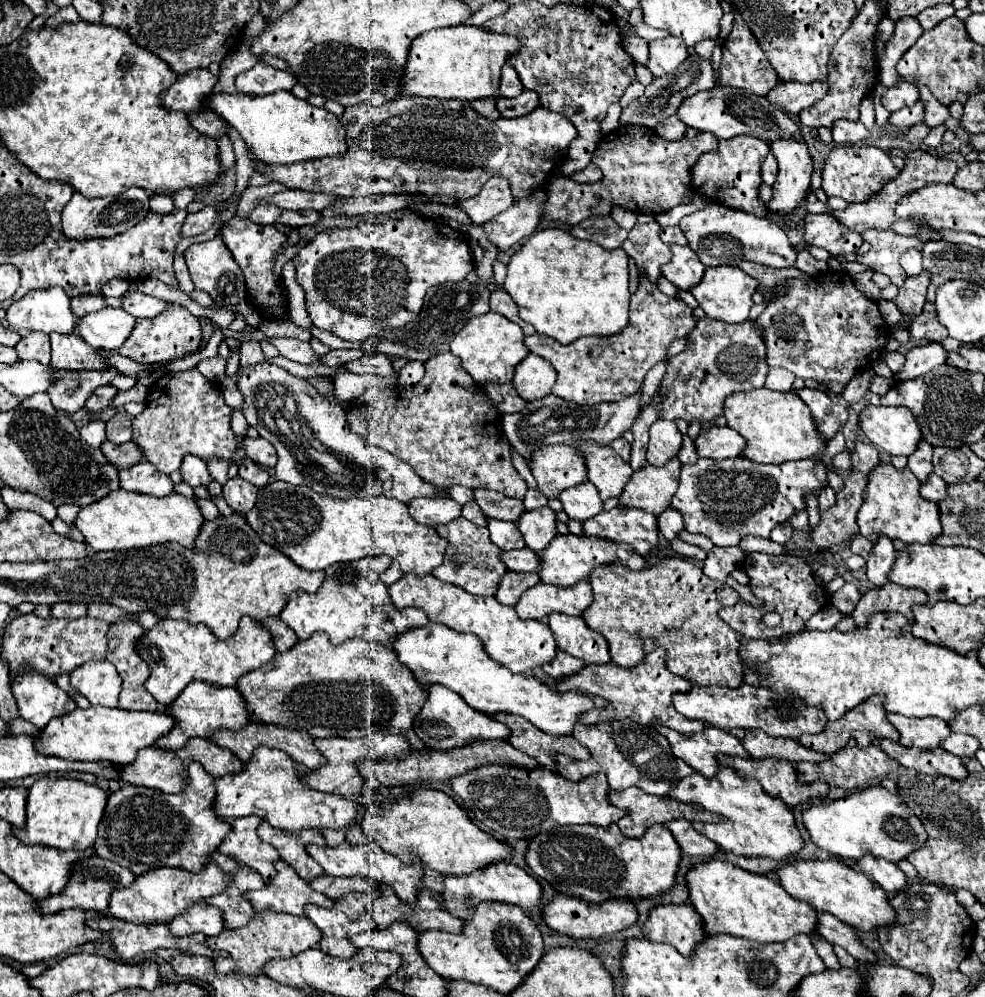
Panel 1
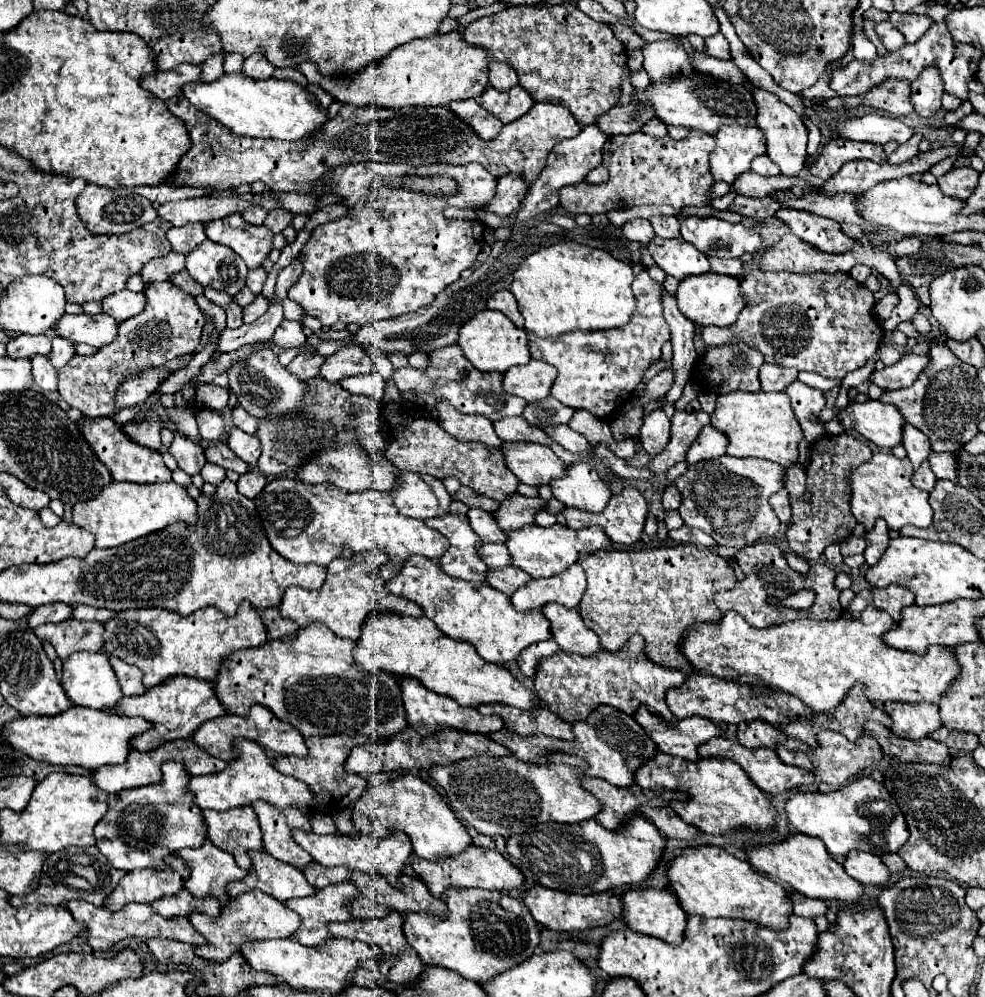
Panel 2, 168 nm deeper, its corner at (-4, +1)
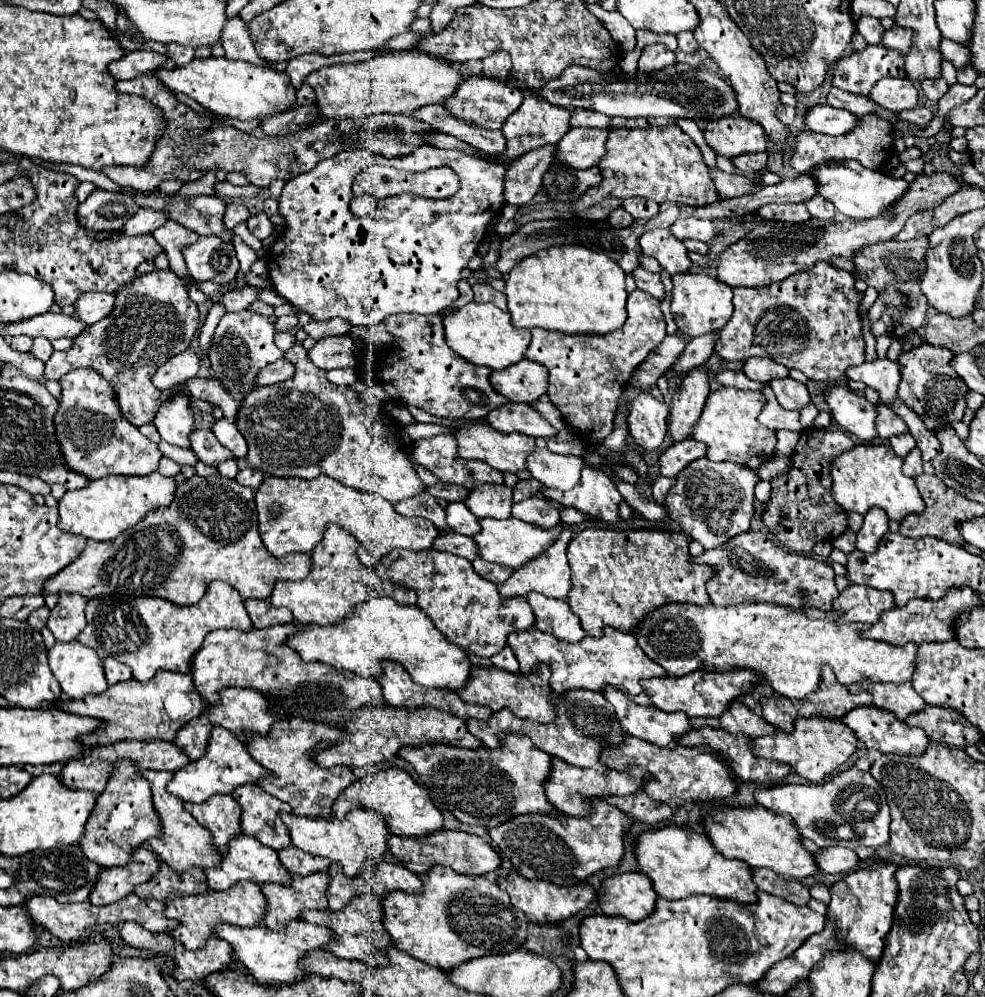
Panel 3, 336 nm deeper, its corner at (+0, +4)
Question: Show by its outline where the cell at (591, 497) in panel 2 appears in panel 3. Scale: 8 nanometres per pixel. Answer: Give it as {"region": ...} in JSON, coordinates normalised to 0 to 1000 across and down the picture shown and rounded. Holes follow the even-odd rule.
{"region":[[[545,446],[541,456],[535,460],[535,468],[541,480],[549,482],[553,488],[578,492],[588,484],[594,464],[590,458],[565,456],[559,454],[553,446]]]}

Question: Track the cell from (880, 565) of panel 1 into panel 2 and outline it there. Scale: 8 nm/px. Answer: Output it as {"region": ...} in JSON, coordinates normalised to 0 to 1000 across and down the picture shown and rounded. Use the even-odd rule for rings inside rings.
{"region":[[[890,520],[886,532],[882,532],[878,536],[878,542],[882,542],[882,548],[878,550],[876,558],[878,558],[878,564],[882,568],[886,568],[892,564],[892,560],[896,558],[896,554],[901,552],[901,546],[903,546],[903,530],[896,520]]]}

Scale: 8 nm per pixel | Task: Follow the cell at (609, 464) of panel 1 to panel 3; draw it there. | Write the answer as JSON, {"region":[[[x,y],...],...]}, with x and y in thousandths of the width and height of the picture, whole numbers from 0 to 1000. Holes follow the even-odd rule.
{"region":[[[515,404],[498,412],[494,422],[505,432],[513,432],[513,434],[525,432],[543,440],[557,440],[568,434],[555,420],[551,420],[539,406],[533,404]]]}

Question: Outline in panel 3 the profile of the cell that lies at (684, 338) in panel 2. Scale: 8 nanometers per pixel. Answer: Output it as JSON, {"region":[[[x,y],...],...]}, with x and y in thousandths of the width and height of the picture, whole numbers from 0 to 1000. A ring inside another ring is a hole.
{"region":[[[647,268],[647,272],[643,272],[643,278],[645,278],[647,288],[653,290],[653,292],[657,292],[657,294],[663,296],[665,300],[673,302],[673,300],[677,298],[669,274],[659,274],[659,272],[655,272],[653,268]]]}

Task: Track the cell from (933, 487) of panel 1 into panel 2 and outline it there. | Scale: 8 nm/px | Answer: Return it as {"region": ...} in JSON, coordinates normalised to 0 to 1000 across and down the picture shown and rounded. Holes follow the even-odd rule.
{"region":[[[939,461],[937,463],[937,467],[933,467],[929,473],[927,473],[927,485],[931,487],[931,489],[935,489],[935,491],[947,491],[947,487],[949,487],[949,483],[951,483],[951,479],[949,479],[949,475],[943,471],[943,463]]]}

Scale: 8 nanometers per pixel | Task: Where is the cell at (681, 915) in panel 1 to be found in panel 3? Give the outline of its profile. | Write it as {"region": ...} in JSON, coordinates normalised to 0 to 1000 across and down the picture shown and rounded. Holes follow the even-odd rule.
{"region":[[[628,876],[612,884],[608,910],[614,918],[630,918],[643,926],[657,922],[667,910],[667,896],[655,876]]]}

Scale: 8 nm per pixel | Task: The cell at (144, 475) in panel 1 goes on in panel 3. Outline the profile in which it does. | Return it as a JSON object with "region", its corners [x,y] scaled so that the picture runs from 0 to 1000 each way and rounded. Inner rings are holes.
{"region":[[[76,370],[60,384],[64,394],[56,414],[56,432],[68,468],[90,480],[103,480],[109,476],[151,476],[159,472],[161,460],[165,458],[161,448],[143,436],[137,426],[125,420],[115,390],[98,372]]]}

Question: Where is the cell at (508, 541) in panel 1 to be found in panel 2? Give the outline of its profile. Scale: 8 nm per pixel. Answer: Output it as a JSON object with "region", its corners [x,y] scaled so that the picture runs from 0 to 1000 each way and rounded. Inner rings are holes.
{"region":[[[476,510],[474,514],[476,526],[480,528],[480,534],[490,542],[490,544],[513,544],[513,534],[505,528],[505,524],[501,524],[498,514],[492,514],[488,510]]]}

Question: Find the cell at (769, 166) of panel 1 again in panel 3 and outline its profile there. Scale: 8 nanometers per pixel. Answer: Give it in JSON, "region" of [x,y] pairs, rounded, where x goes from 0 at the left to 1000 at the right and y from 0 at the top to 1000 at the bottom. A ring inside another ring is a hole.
{"region":[[[775,151],[775,153],[756,153],[756,155],[746,157],[744,165],[748,168],[748,172],[752,176],[771,176],[779,170],[779,161],[781,161],[779,151]]]}

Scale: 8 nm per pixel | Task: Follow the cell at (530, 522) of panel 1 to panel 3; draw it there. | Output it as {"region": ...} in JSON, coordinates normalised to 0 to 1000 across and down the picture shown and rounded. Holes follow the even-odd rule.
{"region":[[[513,486],[482,488],[472,501],[472,507],[488,521],[517,521],[521,509],[521,490]]]}

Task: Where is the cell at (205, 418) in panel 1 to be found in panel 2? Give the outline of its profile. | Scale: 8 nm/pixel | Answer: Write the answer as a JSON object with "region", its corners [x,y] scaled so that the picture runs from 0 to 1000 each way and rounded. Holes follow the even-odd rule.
{"region":[[[202,411],[200,413],[200,423],[202,423],[202,433],[208,441],[212,443],[222,443],[224,435],[228,433],[228,425],[220,413],[214,411]]]}

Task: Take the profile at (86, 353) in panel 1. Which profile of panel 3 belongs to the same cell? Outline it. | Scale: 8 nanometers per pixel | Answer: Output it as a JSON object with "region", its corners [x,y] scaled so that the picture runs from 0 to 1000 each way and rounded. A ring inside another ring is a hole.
{"region":[[[38,338],[36,342],[34,342],[34,350],[31,350],[31,354],[38,358],[38,360],[42,360],[42,362],[50,362],[50,358],[54,356],[54,346],[52,346],[52,342],[50,340],[46,340],[46,338]]]}

